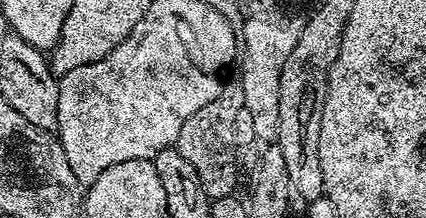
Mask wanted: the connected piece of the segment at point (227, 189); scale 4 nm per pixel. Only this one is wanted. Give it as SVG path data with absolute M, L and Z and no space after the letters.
M240 86L222 87L220 94L211 102L207 114L198 114L183 122L183 130L179 130L176 148L191 166L195 166L195 174L199 174L199 182L208 194L210 201L234 195L237 189L237 148L238 139L235 134L235 114L245 107L243 90Z

